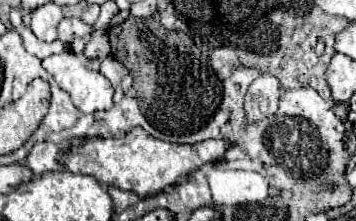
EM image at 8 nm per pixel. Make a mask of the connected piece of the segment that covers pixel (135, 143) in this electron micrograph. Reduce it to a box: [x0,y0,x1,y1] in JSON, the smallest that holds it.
[62,127,230,197]

